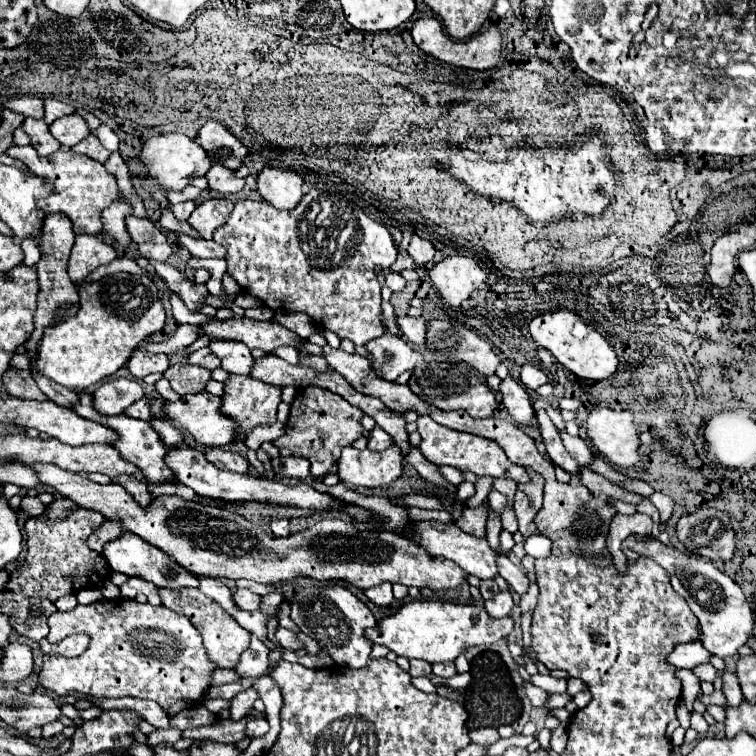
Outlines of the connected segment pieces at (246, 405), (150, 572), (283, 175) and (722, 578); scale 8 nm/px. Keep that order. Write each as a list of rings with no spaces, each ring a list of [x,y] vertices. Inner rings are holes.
[[[230,373],[224,381],[220,411],[236,423],[236,441],[258,425],[276,423],[280,387],[260,383],[248,375]]]
[[[124,533],[118,539],[106,543],[102,555],[108,561],[108,565],[110,565],[112,571],[120,571],[120,573],[124,573],[128,577],[138,575],[138,577],[144,577],[146,581],[152,581],[158,587],[172,587],[172,589],[198,587],[198,579],[194,575],[190,575],[188,571],[184,571],[184,567],[180,567],[176,561],[168,559],[168,555],[164,555],[164,551],[152,547],[150,543],[142,541],[134,533]]]
[[[264,167],[258,173],[258,191],[276,209],[292,209],[302,199],[304,179],[296,171]]]
[[[638,541],[632,549],[638,555],[646,555],[646,557],[654,559],[670,573],[674,591],[686,599],[692,613],[698,617],[702,633],[704,633],[702,645],[712,655],[722,657],[722,659],[734,657],[742,645],[748,645],[754,639],[754,635],[752,635],[754,613],[752,613],[750,603],[746,601],[742,589],[728,575],[718,571],[708,559],[680,553],[672,543],[660,543],[660,541],[648,541],[648,543]]]

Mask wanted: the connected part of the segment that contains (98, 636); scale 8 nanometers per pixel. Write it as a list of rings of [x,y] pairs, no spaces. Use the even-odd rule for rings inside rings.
[[[112,599],[112,601],[98,601],[92,605],[78,605],[76,609],[62,613],[56,611],[48,617],[50,633],[48,641],[62,641],[76,633],[86,633],[90,637],[88,649],[78,657],[46,657],[42,671],[38,675],[38,681],[42,687],[58,693],[84,693],[94,697],[142,697],[156,701],[166,715],[174,715],[186,707],[192,707],[190,703],[196,703],[204,697],[204,693],[210,689],[210,675],[216,669],[216,665],[210,663],[206,657],[200,633],[192,623],[176,615],[174,611],[168,611],[164,605],[154,607],[150,603],[138,603],[132,599]]]

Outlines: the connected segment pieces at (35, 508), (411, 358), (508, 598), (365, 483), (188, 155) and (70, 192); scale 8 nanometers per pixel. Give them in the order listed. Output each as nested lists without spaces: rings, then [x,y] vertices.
[[[26,495],[26,497],[22,499],[22,503],[20,503],[20,509],[36,517],[36,515],[42,515],[46,507],[44,507],[44,505],[42,505],[42,503],[40,503],[36,497],[28,497],[28,495]]]
[[[382,335],[378,339],[372,339],[366,343],[366,349],[374,357],[374,371],[378,377],[396,381],[396,377],[408,369],[414,369],[420,361],[422,355],[412,349],[402,337],[394,335]]]
[[[500,591],[492,601],[486,601],[484,607],[490,617],[496,617],[496,619],[508,617],[512,611],[512,595],[506,591]]]
[[[392,445],[386,451],[358,451],[344,447],[336,463],[340,481],[354,487],[384,487],[402,475],[402,451]]]
[[[166,133],[166,135],[156,135],[144,141],[142,151],[140,151],[140,161],[148,169],[148,175],[158,183],[160,189],[172,191],[172,189],[184,189],[188,185],[190,177],[206,175],[208,167],[212,165],[206,151],[190,137],[180,135],[180,133]]]
[[[12,145],[8,149],[8,155],[20,159],[32,173],[36,173],[38,177],[44,177],[48,183],[52,183],[50,195],[46,199],[38,201],[38,207],[46,215],[64,213],[72,221],[76,235],[84,235],[84,233],[102,235],[104,233],[102,211],[120,197],[120,189],[116,185],[116,177],[112,173],[108,173],[100,161],[74,153],[68,147],[60,147],[56,153],[52,153],[48,157],[40,157],[36,153],[36,149],[30,145],[26,145],[26,147]]]

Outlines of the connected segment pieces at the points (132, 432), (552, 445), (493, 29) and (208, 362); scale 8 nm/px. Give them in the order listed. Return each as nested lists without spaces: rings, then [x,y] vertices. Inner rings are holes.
[[[80,391],[78,395],[80,395],[80,403],[74,407],[74,411],[76,411],[78,415],[86,417],[86,419],[94,419],[94,421],[98,421],[98,423],[102,423],[102,425],[114,429],[114,431],[120,435],[120,441],[118,441],[114,447],[120,451],[120,455],[122,455],[126,461],[134,463],[134,465],[144,473],[148,485],[164,485],[164,483],[168,483],[168,481],[172,479],[172,471],[164,465],[164,449],[166,449],[166,447],[164,447],[164,443],[160,441],[160,435],[152,429],[152,425],[150,425],[148,421],[132,419],[132,417],[128,417],[128,415],[104,417],[104,415],[100,415],[100,413],[94,411],[94,407],[92,407],[92,395],[90,395],[88,391]]]
[[[538,409],[536,411],[536,419],[538,419],[538,429],[542,433],[542,439],[544,439],[544,445],[546,445],[546,453],[548,457],[552,459],[552,463],[560,465],[564,471],[576,475],[576,471],[580,469],[578,463],[568,455],[568,451],[564,449],[562,445],[562,439],[560,439],[560,433],[556,429],[556,425],[552,423],[552,419],[546,415],[544,409]]]
[[[422,17],[414,23],[412,27],[412,37],[414,37],[414,43],[434,55],[436,59],[444,61],[444,63],[452,63],[456,67],[466,67],[466,69],[476,69],[476,71],[486,71],[486,69],[492,69],[498,65],[498,59],[500,59],[500,49],[502,49],[502,41],[500,41],[500,31],[496,25],[490,25],[486,31],[470,37],[468,41],[454,41],[452,37],[446,35],[446,31],[442,29],[440,21],[434,19],[434,17]]]
[[[202,347],[202,349],[194,351],[194,353],[190,353],[188,355],[188,363],[204,367],[208,371],[212,371],[212,369],[216,369],[220,365],[220,361],[216,359],[216,355],[212,355],[212,351],[208,351],[208,347]]]

